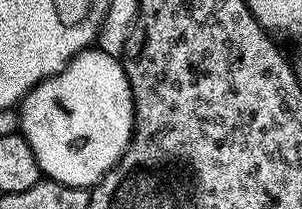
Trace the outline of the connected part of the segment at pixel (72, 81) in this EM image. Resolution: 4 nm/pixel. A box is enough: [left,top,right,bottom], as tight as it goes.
[18,49,136,189]

